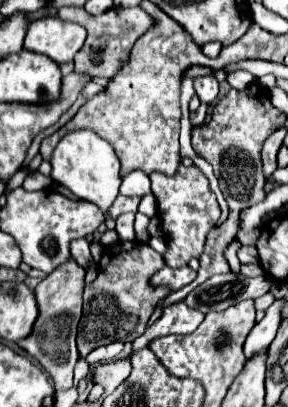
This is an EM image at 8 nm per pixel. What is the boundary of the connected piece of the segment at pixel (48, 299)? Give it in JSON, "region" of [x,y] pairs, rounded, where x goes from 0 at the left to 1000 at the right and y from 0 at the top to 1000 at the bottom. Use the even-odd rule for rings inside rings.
{"region":[[[243,629],[236,644],[208,649],[194,668],[174,668],[125,703],[118,717],[125,717],[139,771],[132,771],[111,821],[63,840],[188,929],[194,958],[250,953],[250,909],[257,909],[257,894],[271,889],[264,811],[271,811],[271,791],[285,776],[285,713],[292,713],[292,658],[271,654],[264,639]]]}

